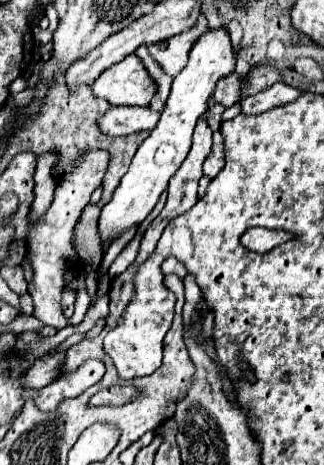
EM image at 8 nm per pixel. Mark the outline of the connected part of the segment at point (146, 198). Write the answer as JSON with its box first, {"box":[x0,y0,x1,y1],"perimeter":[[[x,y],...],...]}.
{"box":[97,28,237,244],"perimeter":[[[227,28],[207,30],[193,42],[187,66],[173,78],[171,94],[167,98],[165,110],[161,112],[161,120],[151,130],[149,138],[145,138],[143,144],[137,148],[131,160],[129,172],[123,176],[111,202],[105,204],[101,210],[101,216],[97,222],[101,244],[113,242],[115,236],[121,236],[123,232],[127,232],[127,228],[139,226],[149,216],[149,212],[155,208],[161,192],[167,188],[169,178],[179,170],[179,166],[183,164],[191,148],[191,136],[193,136],[195,124],[199,116],[207,112],[209,108],[207,102],[215,90],[217,80],[235,70],[235,62],[237,62],[235,52],[237,50],[231,42]]]}

